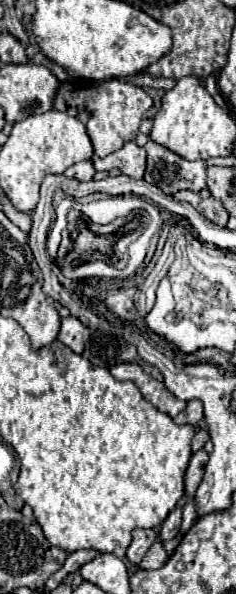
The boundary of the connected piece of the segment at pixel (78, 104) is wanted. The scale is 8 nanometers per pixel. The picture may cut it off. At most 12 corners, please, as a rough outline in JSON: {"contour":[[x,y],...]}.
{"contour":[[119,79],[61,83],[55,109],[87,127],[97,157],[139,133],[153,99]]}

